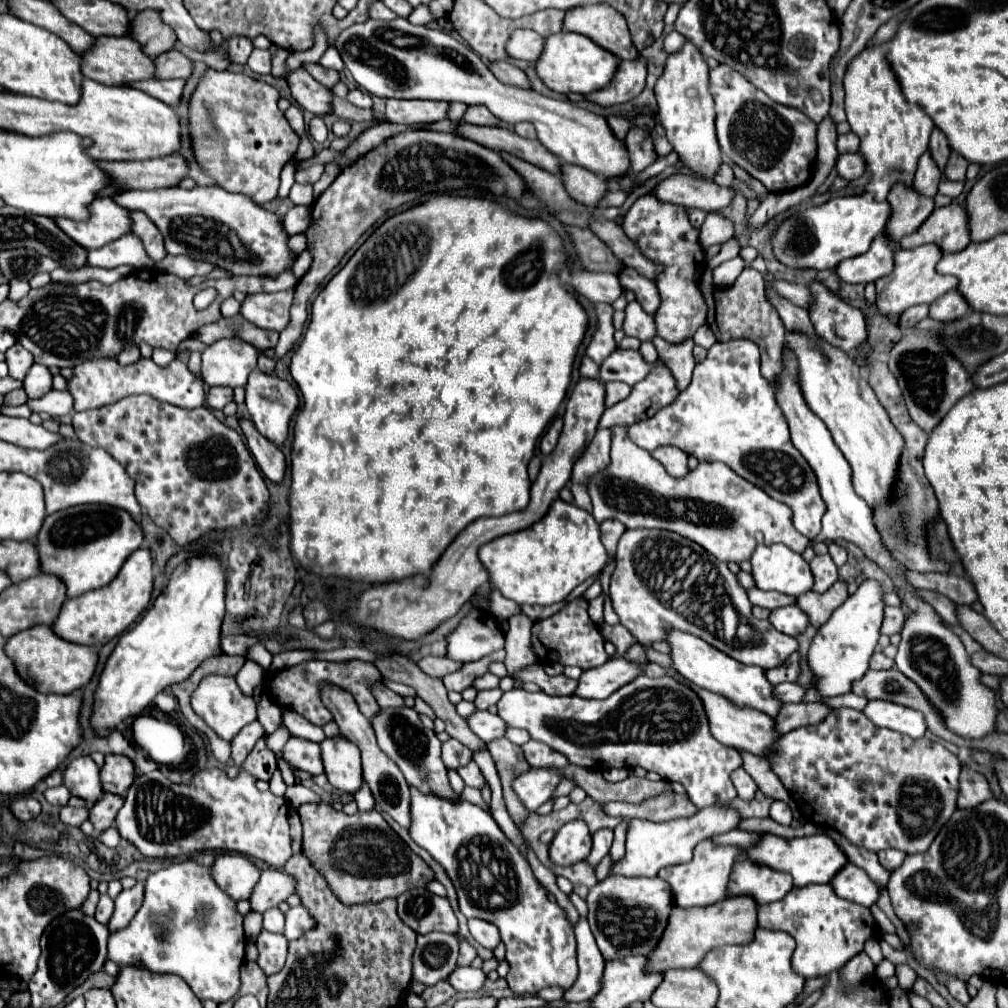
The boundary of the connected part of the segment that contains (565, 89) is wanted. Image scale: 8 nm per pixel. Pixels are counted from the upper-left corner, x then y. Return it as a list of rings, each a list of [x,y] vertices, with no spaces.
[[[561,31],[557,35],[547,37],[543,55],[535,63],[537,75],[543,79],[543,83],[557,91],[557,93],[593,93],[597,89],[603,89],[613,81],[613,73],[617,73],[619,59],[613,57],[607,49],[597,47],[589,37],[579,35],[579,33],[569,33]]]

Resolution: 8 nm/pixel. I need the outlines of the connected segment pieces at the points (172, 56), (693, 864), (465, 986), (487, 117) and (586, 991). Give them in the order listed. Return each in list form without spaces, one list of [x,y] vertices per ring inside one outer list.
[[[171,49],[167,53],[161,53],[157,59],[157,79],[189,79],[193,73],[193,61],[185,57],[181,51]]]
[[[711,839],[701,841],[695,849],[693,849],[693,859],[689,863],[681,863],[681,865],[671,865],[659,871],[657,877],[661,877],[663,881],[667,881],[671,885],[671,893],[673,893],[673,901],[677,907],[681,909],[691,909],[691,907],[707,907],[713,905],[717,901],[721,901],[725,897],[725,889],[727,889],[727,881],[729,881],[729,873],[735,861],[735,855],[741,851],[739,847],[719,847],[713,845],[709,847],[707,843],[711,843]]]
[[[459,967],[449,975],[449,985],[453,985],[455,991],[461,993],[477,993],[481,991],[487,975],[481,969],[475,967]]]
[[[473,105],[465,111],[463,115],[465,123],[473,123],[473,125],[499,125],[501,119],[493,117],[493,113],[489,113],[489,109],[485,109],[483,105]]]
[[[579,917],[575,925],[575,937],[577,937],[577,959],[579,959],[579,979],[575,985],[565,991],[563,1001],[565,1003],[579,1003],[593,997],[595,991],[599,991],[601,975],[605,967],[605,959],[595,943],[595,937],[589,929],[589,923],[585,917]]]

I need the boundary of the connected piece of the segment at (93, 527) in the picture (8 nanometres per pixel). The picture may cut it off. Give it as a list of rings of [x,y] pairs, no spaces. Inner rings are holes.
[[[77,505],[47,515],[35,547],[41,559],[41,573],[57,575],[67,589],[67,599],[105,587],[115,579],[125,559],[143,543],[143,529],[133,517],[111,505]],[[81,545],[81,547],[69,547]]]

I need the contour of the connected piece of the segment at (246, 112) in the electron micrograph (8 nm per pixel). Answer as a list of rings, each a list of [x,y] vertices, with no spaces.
[[[209,69],[197,91],[191,97],[191,139],[193,153],[201,167],[215,179],[219,187],[229,193],[241,193],[253,199],[255,203],[267,203],[277,197],[279,191],[279,175],[283,165],[291,159],[291,155],[299,147],[299,135],[289,127],[285,115],[277,107],[279,93],[271,85],[251,79],[247,75],[231,73],[231,71],[215,71]]]

